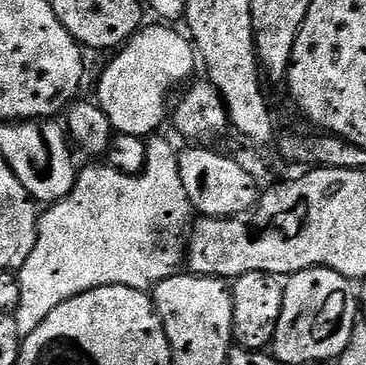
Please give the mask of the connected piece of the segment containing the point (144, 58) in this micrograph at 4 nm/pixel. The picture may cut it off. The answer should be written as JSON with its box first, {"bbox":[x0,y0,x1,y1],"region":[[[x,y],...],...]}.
{"bbox":[97,23,197,138],"region":[[[148,23],[146,26],[140,27],[139,31],[114,53],[114,56],[116,55],[115,61],[104,70],[103,77],[99,80],[99,97],[97,97],[97,103],[100,108],[105,110],[112,129],[124,136],[141,136],[147,138],[152,134],[158,133],[155,131],[162,126],[163,119],[166,116],[168,119],[169,116],[169,108],[166,108],[167,95],[178,84],[184,83],[183,85],[186,85],[196,75],[194,72],[195,64],[197,66],[197,53],[192,41],[182,31],[180,31],[181,33],[174,32],[171,29],[174,27],[168,26],[166,23],[154,23],[151,25]]]}

